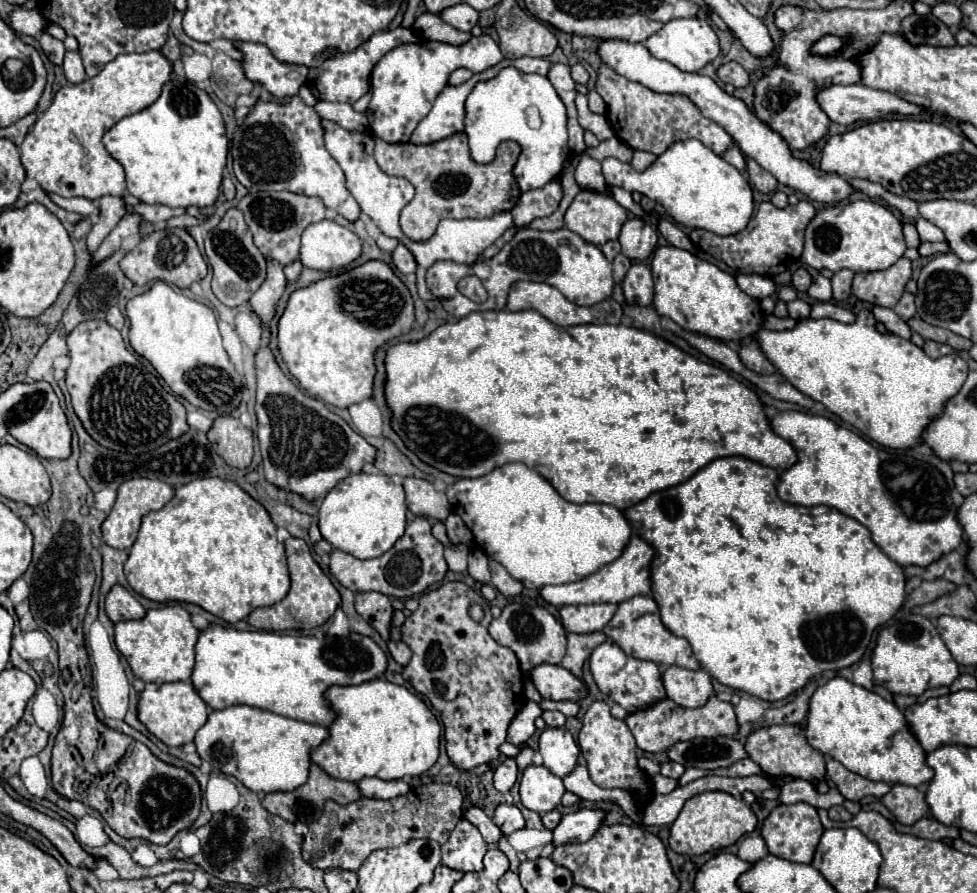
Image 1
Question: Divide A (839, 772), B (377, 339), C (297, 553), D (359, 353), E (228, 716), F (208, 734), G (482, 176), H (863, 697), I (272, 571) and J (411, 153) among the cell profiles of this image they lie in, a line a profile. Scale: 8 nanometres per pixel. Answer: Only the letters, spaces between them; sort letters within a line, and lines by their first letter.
A
B D
C
E F
G J
H
I

